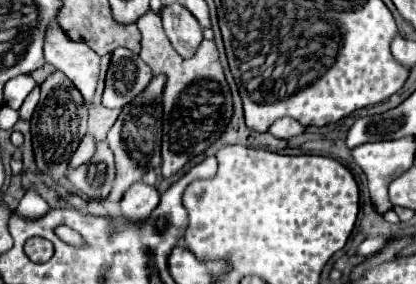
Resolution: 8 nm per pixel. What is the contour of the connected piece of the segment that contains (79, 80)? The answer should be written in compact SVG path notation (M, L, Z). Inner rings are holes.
M51 21L51 25L47 27L43 51L45 61L63 71L89 105L95 95L101 57L85 43L73 43L55 21Z

